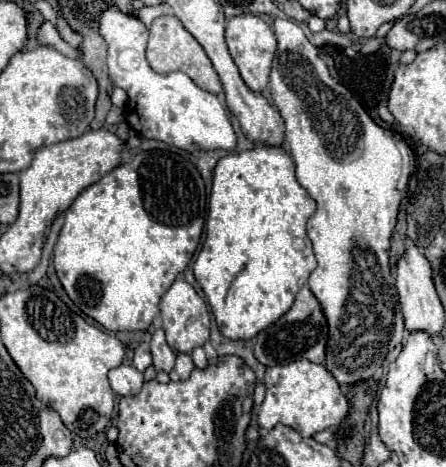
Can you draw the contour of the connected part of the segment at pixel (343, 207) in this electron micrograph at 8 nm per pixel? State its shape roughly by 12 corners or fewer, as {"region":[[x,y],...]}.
{"region":[[275,19],[285,119],[329,323],[325,369],[369,381],[403,339],[389,239],[401,153]]}

